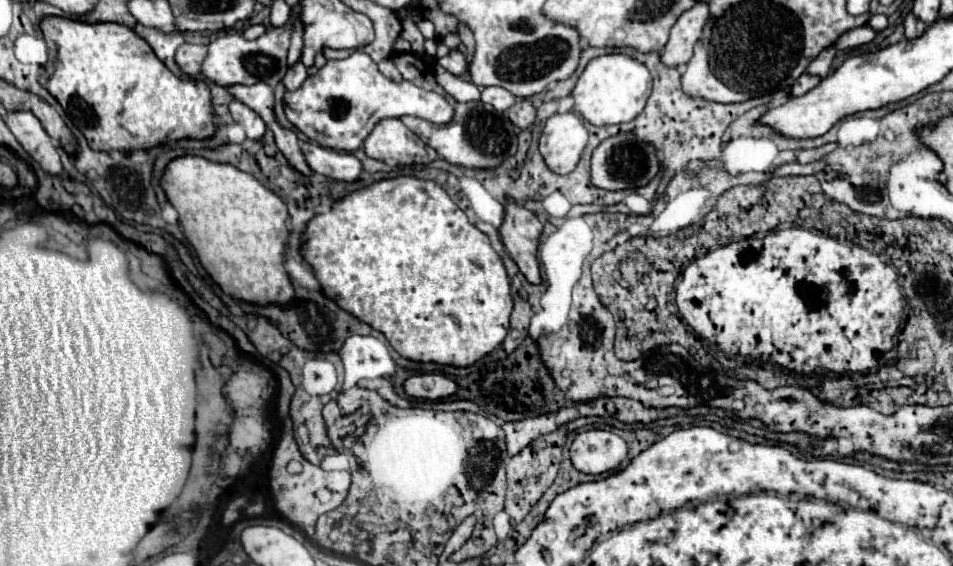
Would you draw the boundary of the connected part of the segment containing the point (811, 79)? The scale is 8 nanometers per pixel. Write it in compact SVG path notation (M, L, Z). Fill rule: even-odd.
M805 73L805 75L801 75L799 79L797 79L797 83L793 83L793 89L791 89L791 97L801 97L801 95L805 95L807 91L811 91L813 87L817 87L817 83L819 83L821 79L819 77L815 77L815 75L809 75L809 73Z

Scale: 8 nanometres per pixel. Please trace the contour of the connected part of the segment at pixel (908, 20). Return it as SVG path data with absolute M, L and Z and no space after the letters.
M909 13L905 17L905 37L907 39L917 39L923 35L923 31L927 29L925 23L921 23L921 19L917 19L913 13Z

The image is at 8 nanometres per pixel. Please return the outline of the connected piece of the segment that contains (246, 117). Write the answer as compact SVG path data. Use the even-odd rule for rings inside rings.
M233 101L229 105L229 111L231 111L233 119L245 127L249 139L261 139L263 137L263 133L265 133L267 127L265 127L263 119L253 109L249 109L247 105L243 105L241 101Z

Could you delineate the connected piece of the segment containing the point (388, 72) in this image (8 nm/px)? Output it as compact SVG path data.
M385 59L385 61L381 61L379 63L379 71L387 77L387 79L391 79L391 81L395 81L395 83L399 83L403 77L401 77L401 73L397 71L397 67L393 65L393 61L391 59Z

